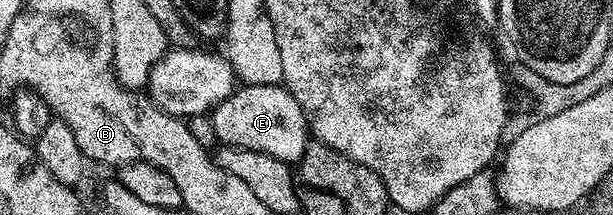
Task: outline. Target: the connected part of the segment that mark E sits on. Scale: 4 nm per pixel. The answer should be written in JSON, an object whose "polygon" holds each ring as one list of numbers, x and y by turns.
{"polygon":[[248,84,239,87,227,100,222,101,221,104,213,109,213,116,214,132,222,139,221,143,223,145,246,148,250,152,268,154,272,158,287,162,301,161,302,155,306,153,308,143,306,115,302,113,302,106,298,102,298,97,282,84,265,84,264,86]]}

